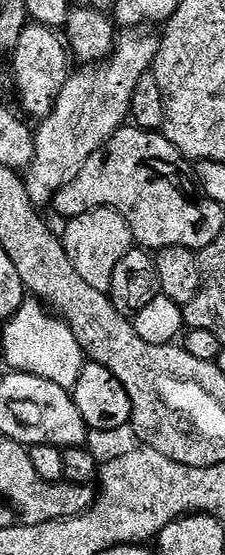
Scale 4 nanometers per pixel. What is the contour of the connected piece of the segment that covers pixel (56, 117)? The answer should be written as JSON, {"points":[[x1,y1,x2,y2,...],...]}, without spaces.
{"points":[[129,28,118,37,113,43,113,50,109,57,102,62,82,65,81,70,74,69,69,75,67,84,63,84,63,92,59,92,59,100,55,102,55,108,46,117,40,119,36,127,33,139,35,140,35,156,29,169,24,171,25,187,31,204,38,208,48,207,54,196,115,136,115,132,130,121,129,109,131,108,131,96,135,96,135,88,139,80,143,80,145,74,150,73,153,68,153,61,157,55,158,35,153,32,146,32,141,28]]}

